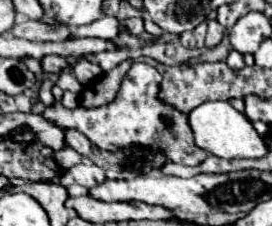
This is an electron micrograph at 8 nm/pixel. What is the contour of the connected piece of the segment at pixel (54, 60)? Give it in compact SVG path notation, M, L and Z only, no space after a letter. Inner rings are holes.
M48 55L48 57L42 59L42 69L44 69L44 73L60 73L60 71L64 71L66 67L68 67L68 63L66 63L66 59L60 57L60 55Z

